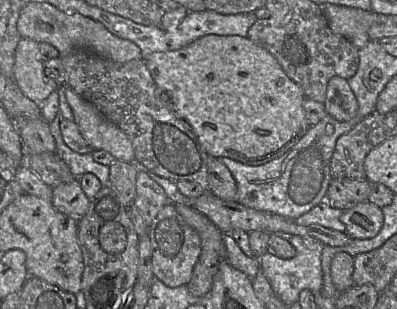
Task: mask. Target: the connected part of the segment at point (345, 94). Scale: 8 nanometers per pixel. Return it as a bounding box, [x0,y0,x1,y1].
[323,76,358,121]

